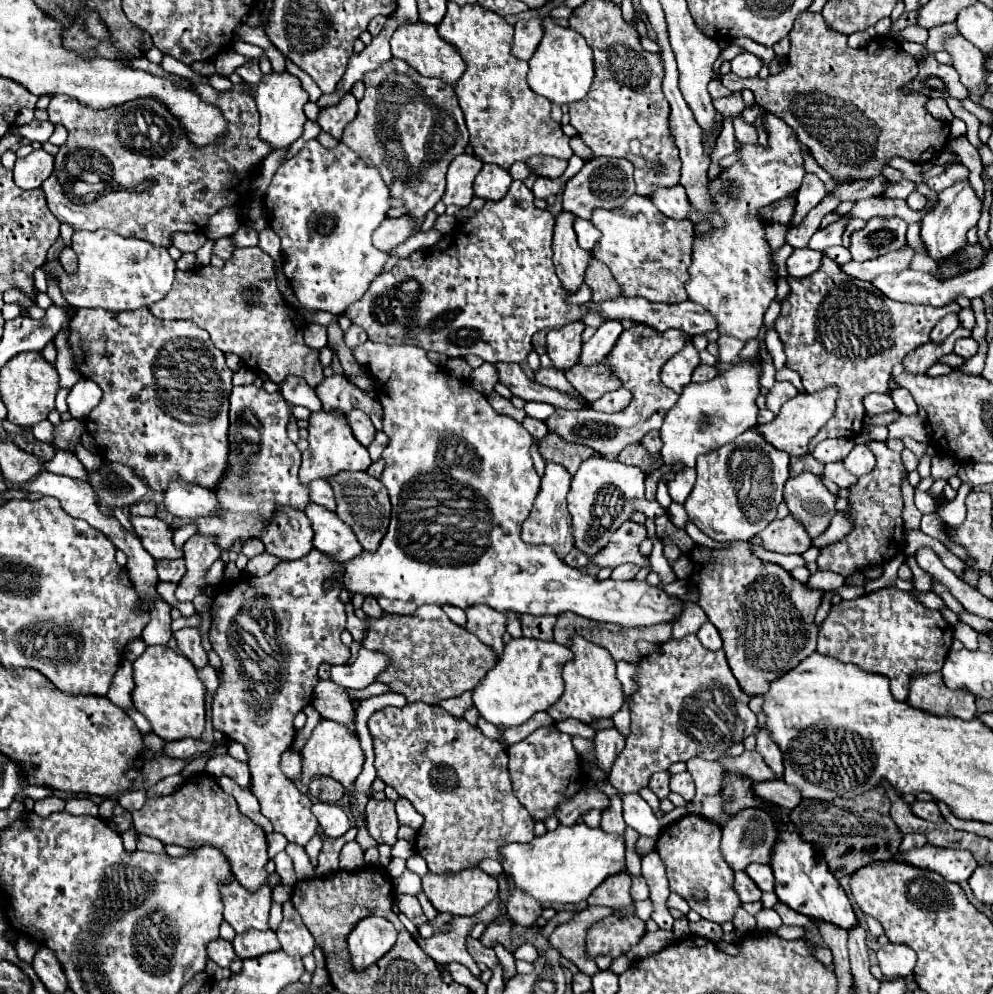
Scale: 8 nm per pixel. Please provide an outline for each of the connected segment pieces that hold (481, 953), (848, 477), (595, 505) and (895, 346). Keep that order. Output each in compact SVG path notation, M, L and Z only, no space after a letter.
M468 938L468 940L466 940L466 946L468 946L470 956L472 956L476 962L484 962L488 968L496 968L496 966L500 964L498 958L496 958L496 954L494 954L494 950L482 946L478 940Z
M842 462L826 464L824 466L824 476L830 478L834 484L838 484L838 488L850 488L858 480L854 474L850 474L848 470L844 470L844 464Z
M602 456L588 458L580 464L572 478L572 488L568 492L568 510L572 516L572 536L574 546L588 558L596 556L608 542L610 536L626 522L634 512L642 512L646 518L658 518L664 514L658 502L650 502L644 496L644 472L634 466L626 466L616 460Z
M826 256L822 258L822 266L818 268L818 272L814 272L812 276L800 280L788 276L786 280L790 284L790 294L784 298L782 312L774 322L774 330L778 332L778 338L784 344L786 366L800 374L806 392L818 392L824 390L826 386L838 388L834 418L828 420L822 426L822 430L812 438L810 448L814 448L818 442L826 438L856 438L862 432L862 418L866 414L862 404L864 396L870 392L878 394L888 392L892 368L900 364L908 352L916 350L918 346L930 340L930 332L940 318L952 312L960 312L960 306L956 302L950 302L942 308L932 308L932 306L900 304L890 298L884 298L884 294L880 294L880 290L872 290L868 282L852 280L840 274L840 266Z

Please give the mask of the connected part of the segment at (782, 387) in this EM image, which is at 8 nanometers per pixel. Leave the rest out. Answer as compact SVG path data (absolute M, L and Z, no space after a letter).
M776 382L776 384L770 388L768 396L766 396L766 408L768 408L770 412L778 414L780 408L782 408L782 404L788 402L790 398L794 398L796 394L798 394L798 390L796 390L790 382Z

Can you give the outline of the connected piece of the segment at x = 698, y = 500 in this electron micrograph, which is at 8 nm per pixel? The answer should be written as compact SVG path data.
M754 428L740 434L738 444L720 446L720 450L706 454L696 464L698 480L684 502L688 520L718 542L756 538L776 518L784 482L788 480L788 462L788 454L768 446Z

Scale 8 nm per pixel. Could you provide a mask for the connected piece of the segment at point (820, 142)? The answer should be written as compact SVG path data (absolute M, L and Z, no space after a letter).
M802 12L790 32L792 48L786 58L786 68L778 74L770 74L768 78L738 78L736 74L726 74L722 84L732 92L750 90L756 98L756 104L762 106L766 112L780 116L792 130L796 132L800 144L804 144L818 166L822 166L832 180L844 182L858 182L870 180L880 176L882 168L888 166L890 158L906 158L910 162L928 162L932 160L938 150L946 146L948 134L944 134L944 124L932 118L926 112L928 96L920 92L902 94L904 84L916 78L918 66L910 54L906 54L898 40L888 36L876 36L864 48L850 48L846 44L844 34L836 34L824 26L822 14Z

